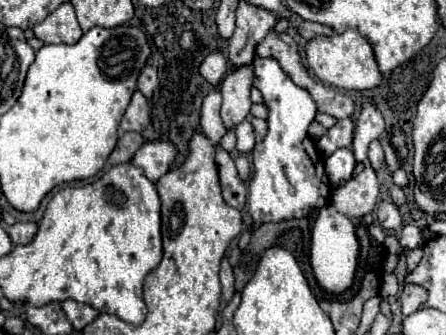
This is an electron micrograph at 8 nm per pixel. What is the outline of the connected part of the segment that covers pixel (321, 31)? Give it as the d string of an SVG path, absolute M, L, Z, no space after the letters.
M302 21L300 23L300 27L298 27L298 33L308 41L308 39L312 39L312 37L320 37L320 35L326 35L326 37L330 37L334 31L332 31L332 27L328 27L328 25L322 25L322 23L314 23L314 21Z

